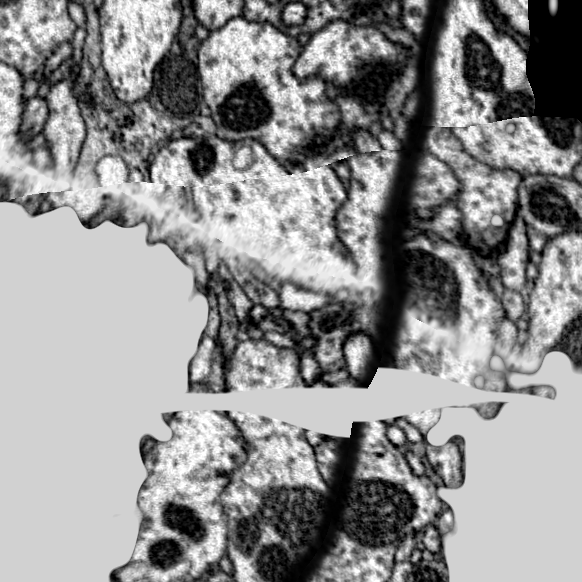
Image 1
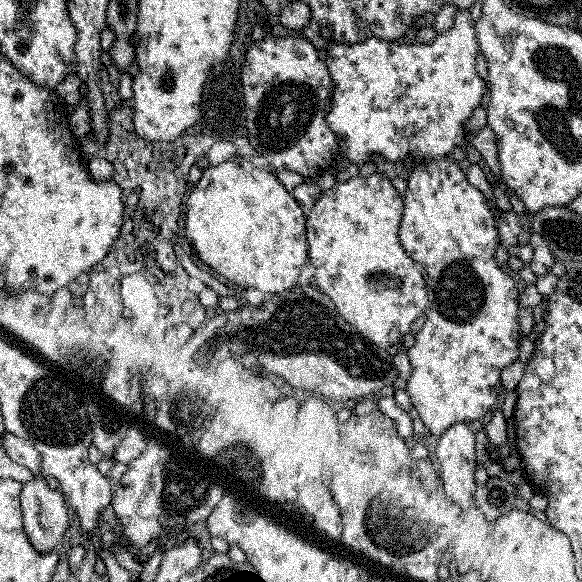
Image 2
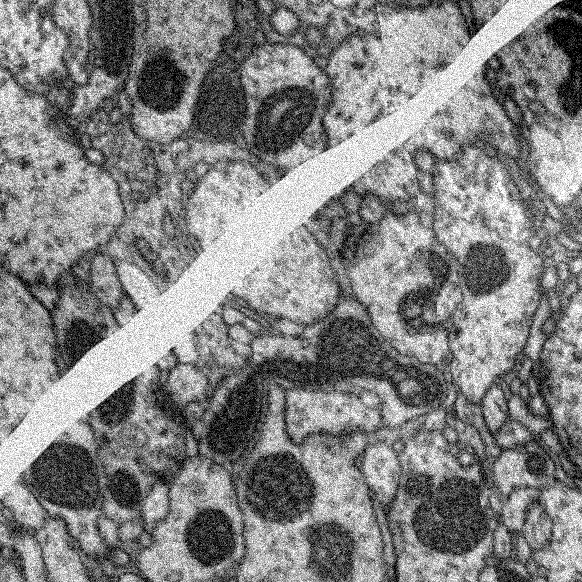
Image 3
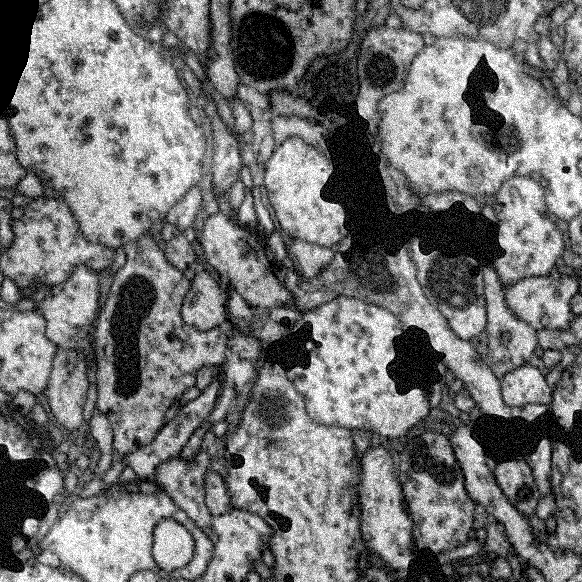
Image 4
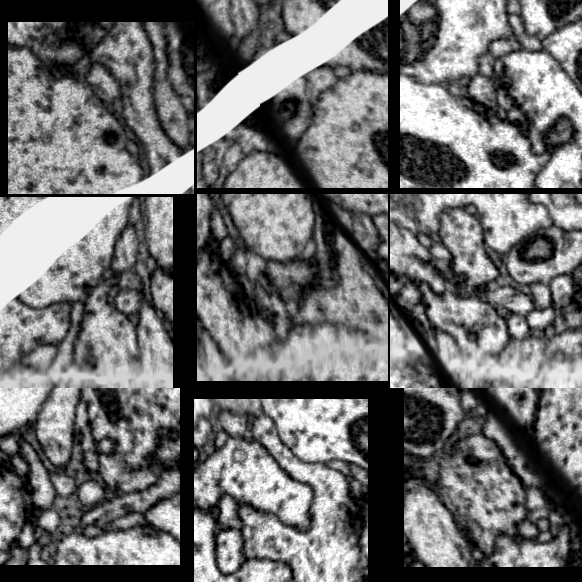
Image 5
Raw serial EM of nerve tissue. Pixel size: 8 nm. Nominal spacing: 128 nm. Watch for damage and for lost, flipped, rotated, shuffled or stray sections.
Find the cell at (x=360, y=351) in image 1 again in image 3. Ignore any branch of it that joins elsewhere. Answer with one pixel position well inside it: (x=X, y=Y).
(x=381, y=466)

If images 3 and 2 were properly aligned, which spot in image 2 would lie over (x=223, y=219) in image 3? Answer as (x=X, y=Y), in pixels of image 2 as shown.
(x=226, y=217)

